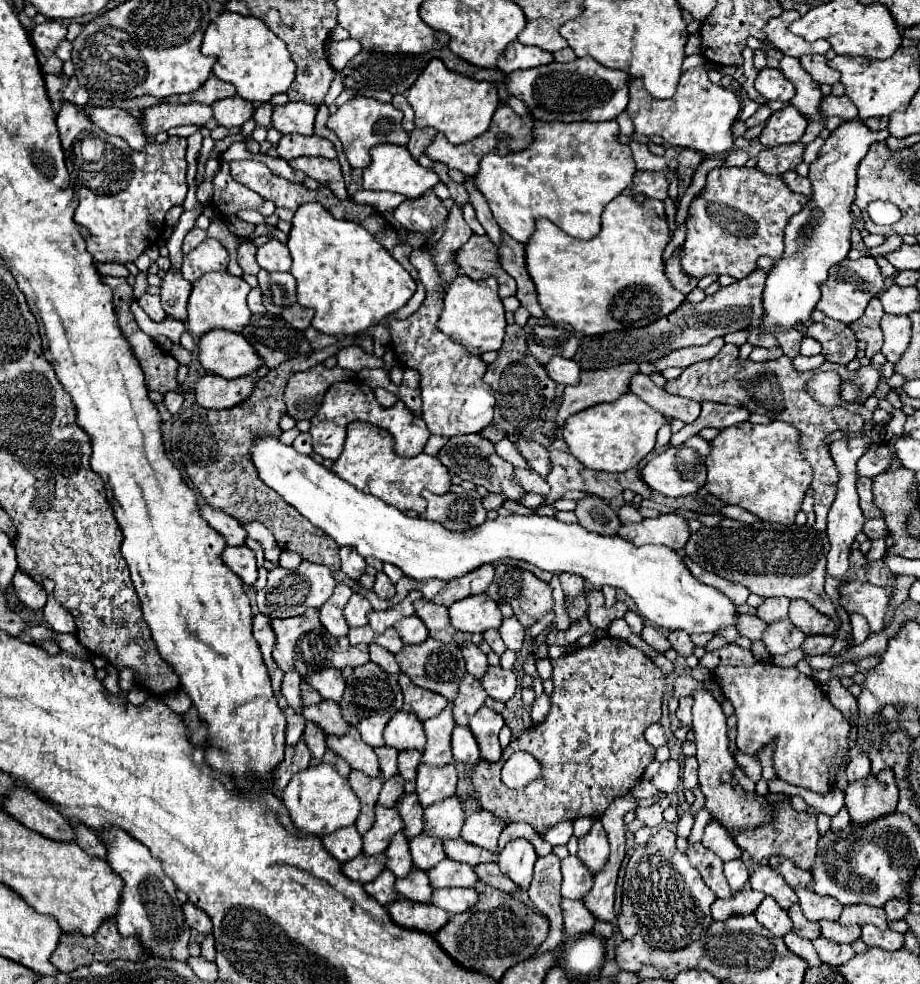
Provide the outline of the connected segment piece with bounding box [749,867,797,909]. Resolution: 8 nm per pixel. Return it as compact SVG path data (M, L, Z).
M759 867L751 877L749 883L755 891L761 891L765 895L771 895L783 909L789 909L797 903L795 891L785 883L785 879L773 871L771 867Z

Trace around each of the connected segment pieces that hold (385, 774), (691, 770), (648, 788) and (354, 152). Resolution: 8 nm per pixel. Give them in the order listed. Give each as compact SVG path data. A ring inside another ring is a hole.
M377 747L375 753L379 757L381 779L391 779L397 773L397 751L391 747Z
M695 757L685 759L683 785L685 785L685 789L695 789L697 787L697 759Z
M641 779L641 781L639 781L639 785L635 785L635 787L631 789L631 795L633 795L633 793L635 793L635 797L637 797L637 799L641 799L641 797L666 796L665 793L657 791L657 789L655 789L655 787L653 787L653 785L647 781L647 779Z
M353 97L351 101L347 101L345 105L337 107L331 113L331 117L327 119L327 127L343 143L343 151L345 151L351 167L363 169L371 161L371 155L369 155L371 147L375 147L379 143L393 143L393 145L401 145L401 147L407 145L409 135L403 131L401 119L403 119L403 113L399 109L395 109L391 103L381 103L373 97Z

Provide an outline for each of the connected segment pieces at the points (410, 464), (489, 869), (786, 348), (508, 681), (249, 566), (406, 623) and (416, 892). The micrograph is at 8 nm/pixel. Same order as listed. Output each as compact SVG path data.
M355 421L347 427L345 449L339 455L339 459L333 463L331 471L341 479L349 481L355 489L379 497L387 505L393 505L403 513L411 509L423 515L427 505L425 499L421 497L423 489L429 489L435 495L443 495L443 493L449 493L449 487L451 487L449 471L437 457L431 457L425 453L411 459L397 457L393 453L393 437L383 429L363 421Z
M497 863L477 865L477 867L475 867L475 873L477 873L479 881L483 881L483 883L495 887L495 889L501 889L501 891L505 891L505 893L513 893L513 891L517 889L517 885L499 871Z
M787 329L787 333L775 333L775 339L779 343L779 347L783 349L783 355L787 357L797 357L799 355L799 345L803 339L803 333L797 329Z
M489 667L485 677L481 679L481 685L491 699L497 699L501 703L509 701L515 693L515 687L517 687L515 673L507 671L503 667Z
M227 547L221 553L221 561L227 563L227 567L241 577L243 585L251 587L257 581L257 563L255 563L255 553L247 547Z
M411 615L407 619L399 619L395 623L395 629L399 633L399 637L403 639L405 645L417 645L417 643L423 643L429 633L427 633L427 627L423 625L423 621L417 617L417 615Z
M413 869L407 877L397 879L395 889L401 897L405 897L409 901L417 901L417 903L429 903L431 893L433 893L427 873L419 871L419 869Z

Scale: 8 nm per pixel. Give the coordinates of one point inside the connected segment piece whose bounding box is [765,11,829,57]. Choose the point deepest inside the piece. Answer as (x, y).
(777, 29)

